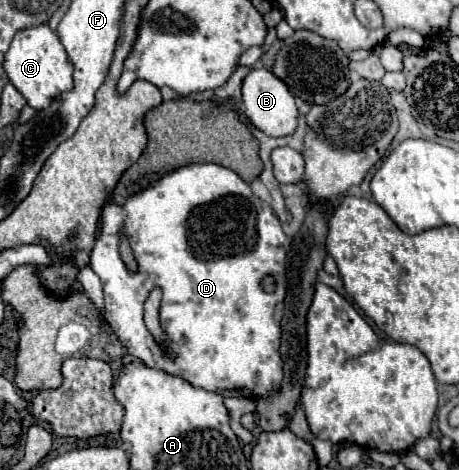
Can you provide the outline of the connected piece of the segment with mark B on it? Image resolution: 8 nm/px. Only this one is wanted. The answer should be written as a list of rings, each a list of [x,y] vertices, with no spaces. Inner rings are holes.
[[[254,68],[242,84],[242,100],[244,100],[244,116],[258,130],[262,130],[264,134],[278,138],[278,136],[288,136],[296,130],[296,126],[298,126],[298,108],[296,108],[294,96],[286,88],[286,84],[282,84],[282,80],[278,80],[272,74],[272,70]]]

